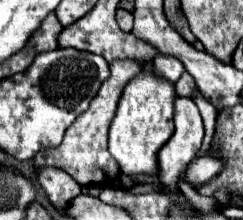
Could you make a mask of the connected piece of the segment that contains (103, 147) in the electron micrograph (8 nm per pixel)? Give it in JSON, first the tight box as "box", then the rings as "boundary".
{"box":[34,60,144,186],"boundary":[[[116,60],[116,62],[112,62],[110,64],[110,78],[100,86],[100,92],[96,94],[96,100],[92,100],[88,112],[84,112],[84,116],[78,116],[74,120],[74,124],[64,134],[64,140],[60,146],[38,152],[34,156],[34,166],[36,168],[42,168],[42,166],[62,168],[82,186],[108,184],[114,178],[118,178],[120,168],[118,168],[116,160],[112,160],[112,156],[108,156],[108,128],[110,128],[110,122],[116,114],[116,106],[118,106],[118,100],[124,92],[124,86],[128,84],[128,80],[132,80],[142,70],[144,70],[142,60]]]}

